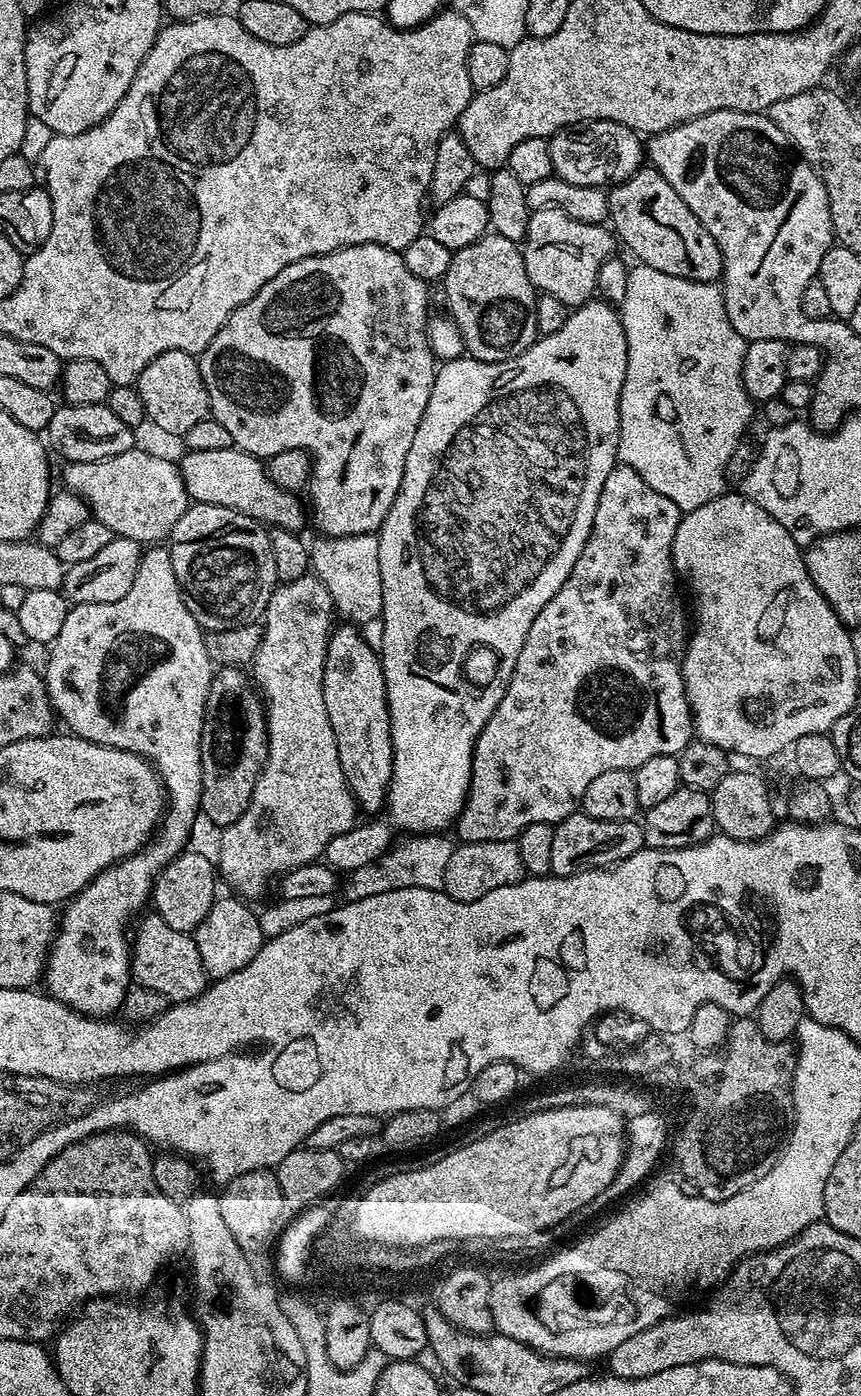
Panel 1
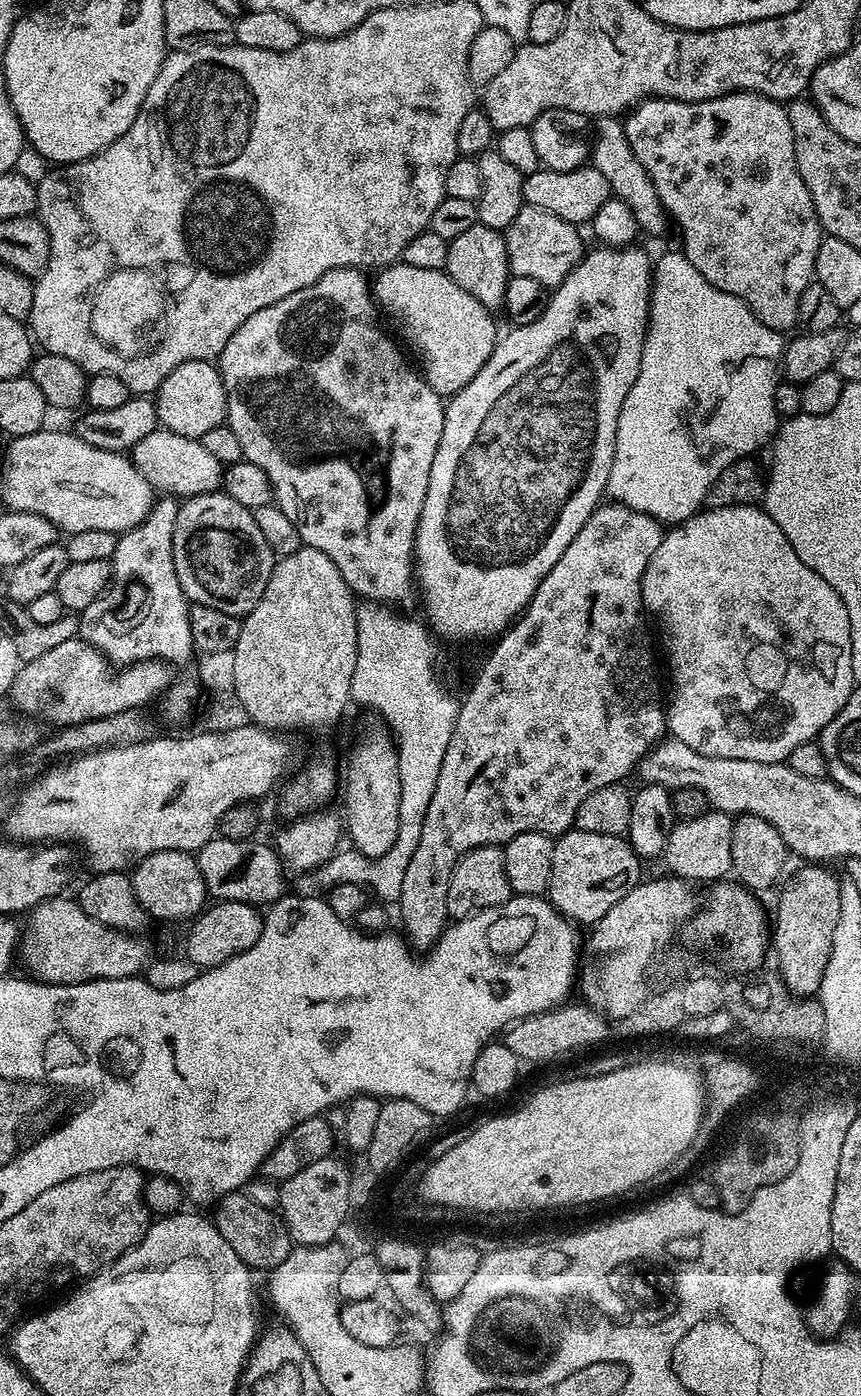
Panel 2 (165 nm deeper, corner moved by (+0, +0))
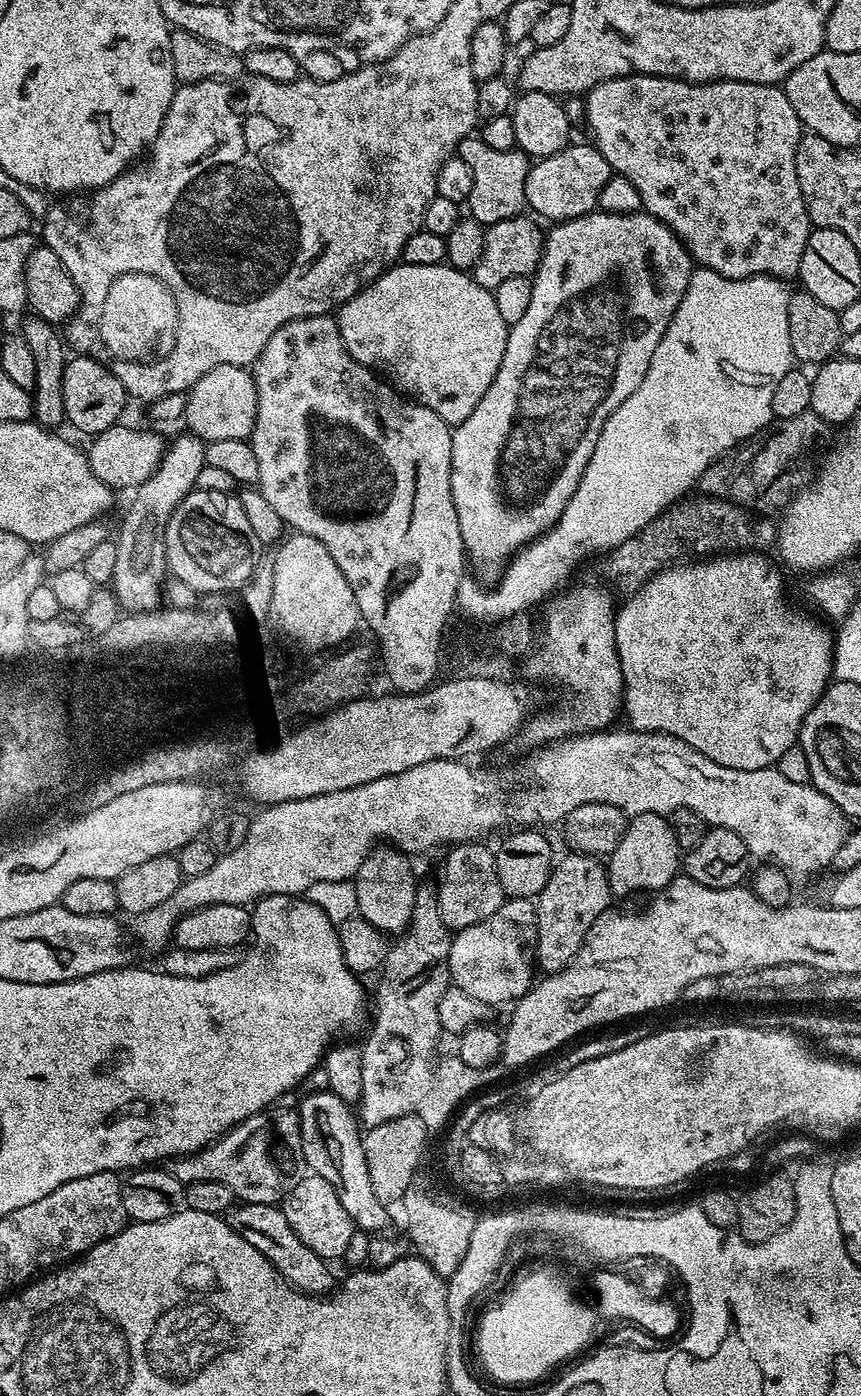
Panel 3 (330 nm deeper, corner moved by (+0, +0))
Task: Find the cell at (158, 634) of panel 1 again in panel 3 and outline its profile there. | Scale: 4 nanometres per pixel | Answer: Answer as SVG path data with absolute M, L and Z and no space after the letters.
M191 434L183 435L165 447L154 474L131 493L132 501L124 512L120 533L115 533L118 559L114 561L110 588L123 607L125 604L128 608L140 608L136 610L152 610L161 603L162 581L166 576L164 531L174 510L196 488L198 472L205 465L205 441Z

